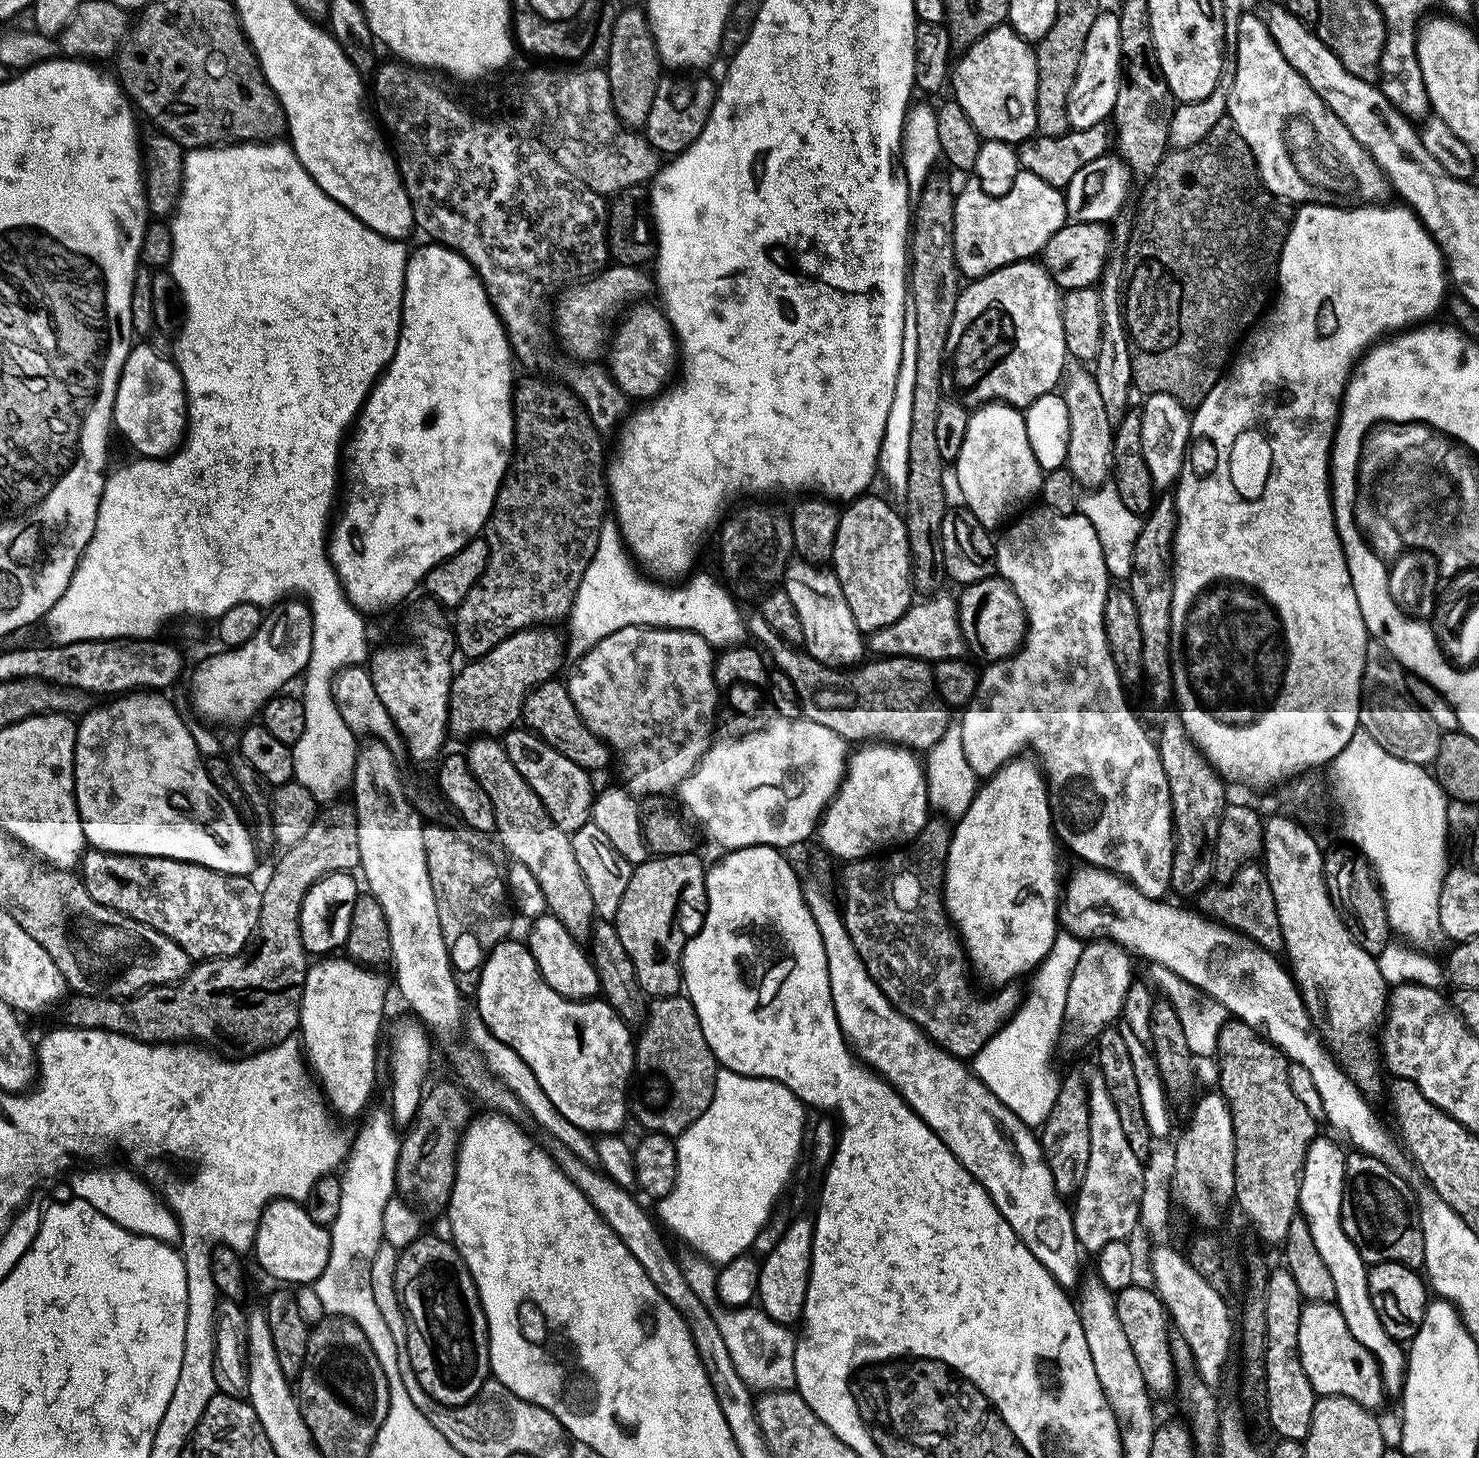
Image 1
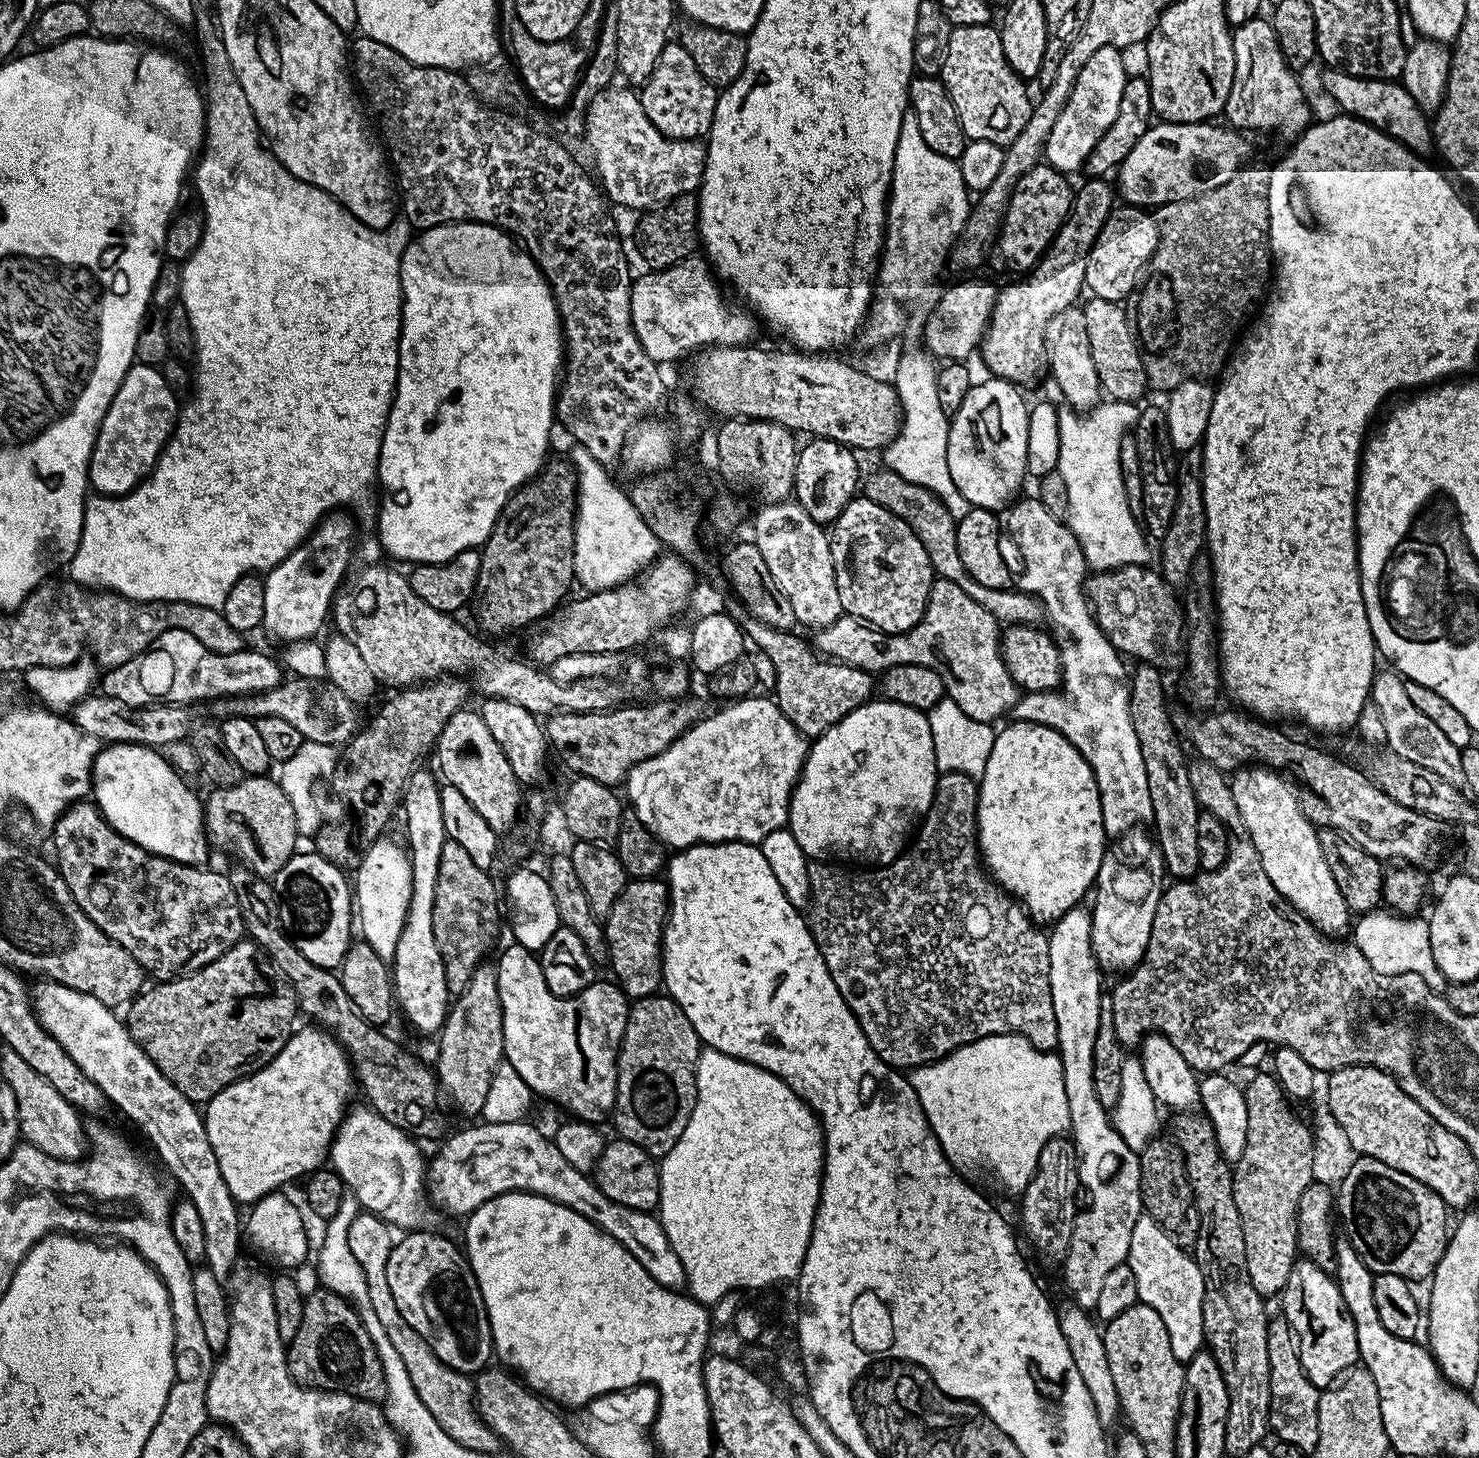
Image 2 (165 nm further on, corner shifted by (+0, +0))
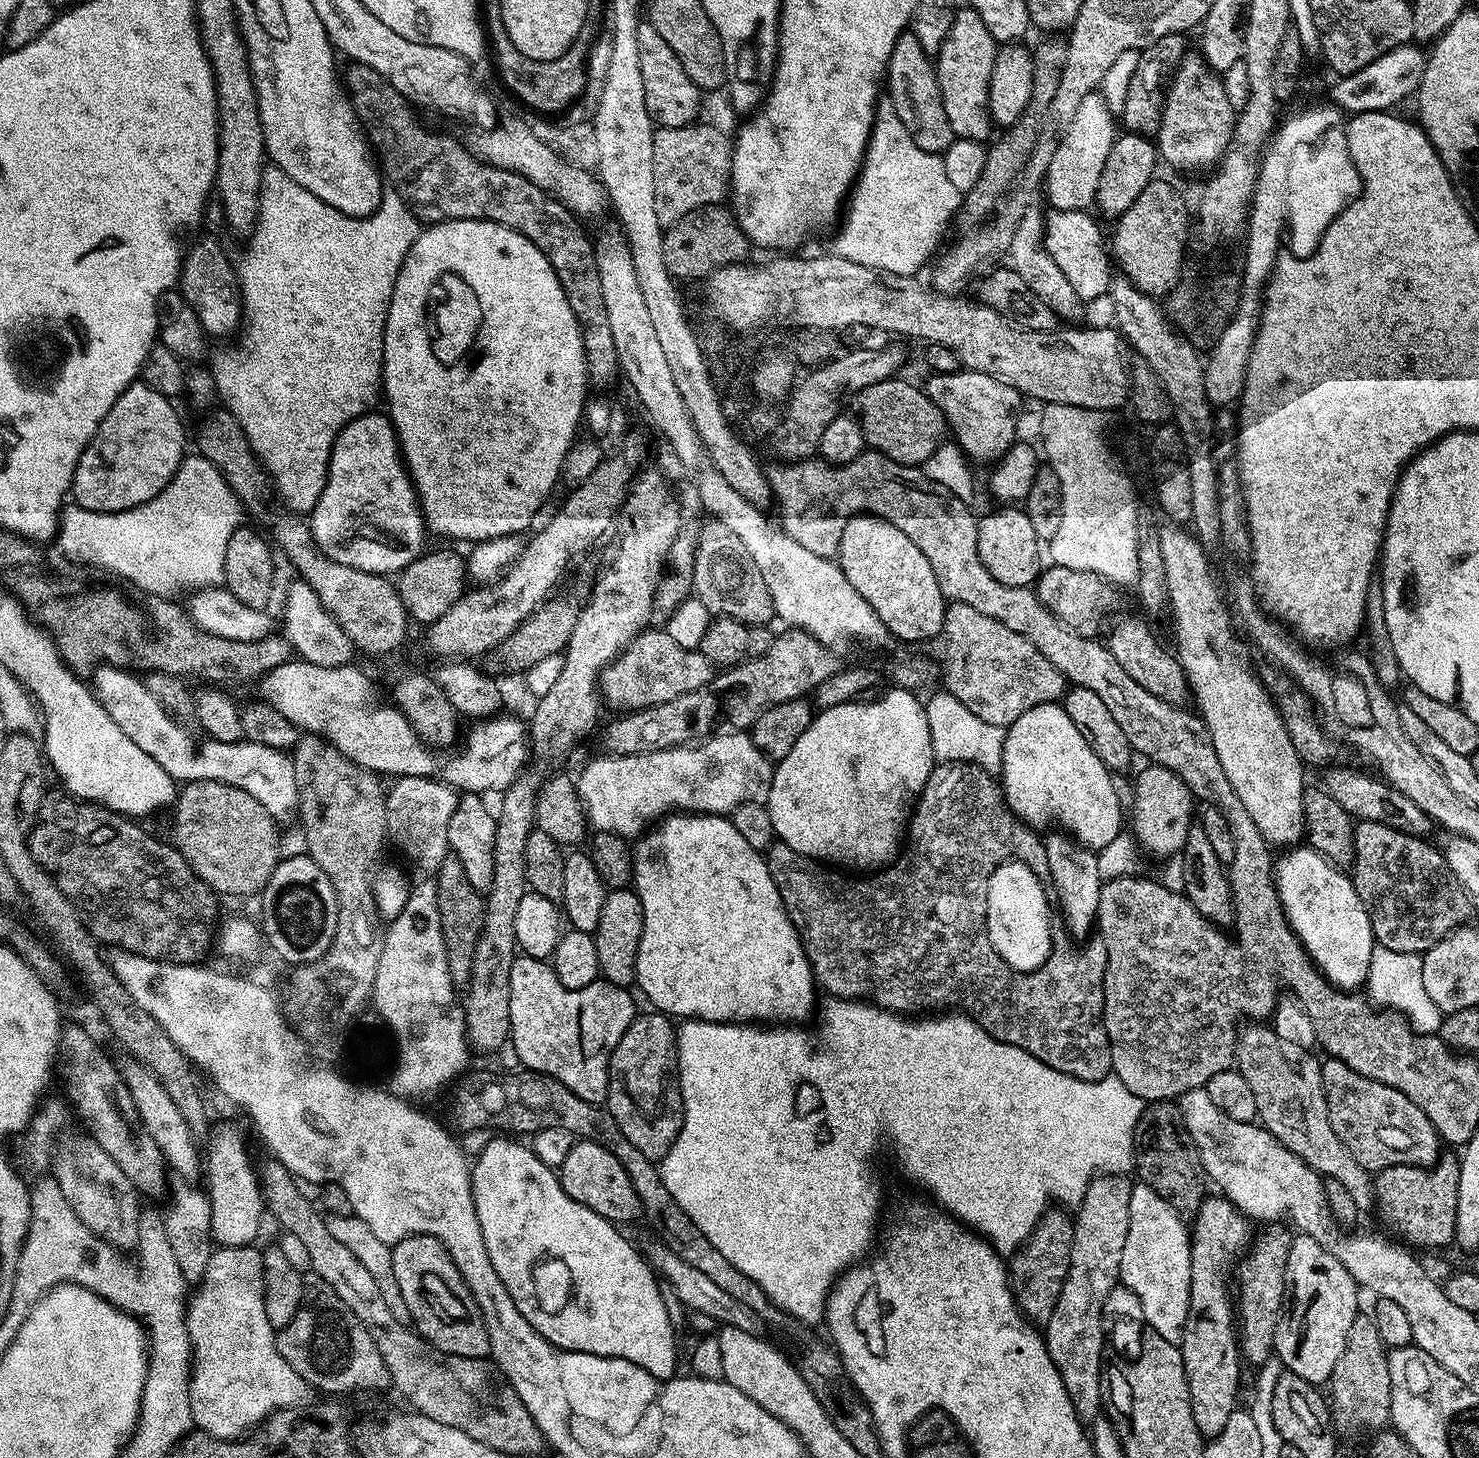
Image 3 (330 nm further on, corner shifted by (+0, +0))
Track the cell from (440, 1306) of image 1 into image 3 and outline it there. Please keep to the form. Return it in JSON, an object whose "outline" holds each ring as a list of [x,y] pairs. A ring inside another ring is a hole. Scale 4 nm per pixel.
{"outline":[[[408,1236],[391,1245],[391,1250],[394,1278],[398,1278],[398,1290],[402,1290],[402,1298],[406,1302],[406,1310],[410,1310],[412,1315],[415,1331],[446,1354],[487,1357],[490,1338],[482,1310],[478,1310],[474,1294],[470,1294],[443,1242],[433,1236]]]}

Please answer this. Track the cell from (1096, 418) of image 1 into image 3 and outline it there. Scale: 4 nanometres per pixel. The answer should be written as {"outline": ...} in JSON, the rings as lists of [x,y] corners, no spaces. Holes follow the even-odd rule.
{"outline":[[[1029,206],[1025,210],[1022,222],[1018,222],[1018,230],[1014,230],[1014,242],[1010,242],[1007,259],[1012,259],[1009,260],[1010,266],[1016,271],[1018,278],[1022,278],[1022,282],[1026,282],[1026,286],[1030,286],[1030,290],[1034,290],[1034,294],[1038,294],[1038,298],[1042,298],[1042,302],[1046,302],[1046,306],[1050,306],[1050,310],[1054,310],[1054,314],[1058,314],[1061,321],[1083,321],[1080,319],[1084,316],[1085,301],[1080,300],[1078,294],[1074,294],[1074,286],[1070,286],[1066,274],[1058,270],[1054,258],[1050,258],[1044,248],[1045,219],[1045,213],[1040,213],[1036,206]]]}

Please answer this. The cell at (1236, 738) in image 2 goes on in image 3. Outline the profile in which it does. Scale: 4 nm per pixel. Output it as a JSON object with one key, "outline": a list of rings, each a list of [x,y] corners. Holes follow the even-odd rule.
{"outline":[[[1124,616],[1108,632],[1106,643],[1110,654],[1114,654],[1118,666],[1133,678],[1144,690],[1150,691],[1163,701],[1179,705],[1181,696],[1187,697],[1190,689],[1185,678],[1184,668],[1171,651],[1166,652],[1155,640],[1148,629],[1147,619],[1139,620],[1136,616]]]}

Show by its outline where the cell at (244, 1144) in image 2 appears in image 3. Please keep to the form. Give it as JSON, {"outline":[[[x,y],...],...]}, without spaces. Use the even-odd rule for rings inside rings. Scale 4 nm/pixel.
{"outline":[[[220,1126],[213,1129],[208,1136],[208,1152],[206,1148],[206,1176],[208,1172],[208,1188],[206,1195],[211,1202],[211,1234],[213,1241],[219,1247],[252,1244],[260,1230],[260,1222],[264,1219],[262,1186],[255,1165],[250,1160],[246,1148],[246,1140],[238,1130]]]}

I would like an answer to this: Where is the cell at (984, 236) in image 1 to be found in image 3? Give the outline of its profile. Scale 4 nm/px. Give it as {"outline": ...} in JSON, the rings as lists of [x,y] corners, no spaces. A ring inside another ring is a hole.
{"outline":[[[1052,210],[1047,213],[1044,222],[1044,248],[1050,254],[1050,258],[1054,258],[1058,270],[1066,274],[1070,286],[1074,286],[1074,294],[1078,294],[1078,298],[1085,302],[1096,300],[1100,295],[1103,297],[1114,275],[1105,233],[1104,236],[1100,233],[1100,228],[1096,225],[1097,217],[1088,215],[1092,214],[1084,210]]]}

